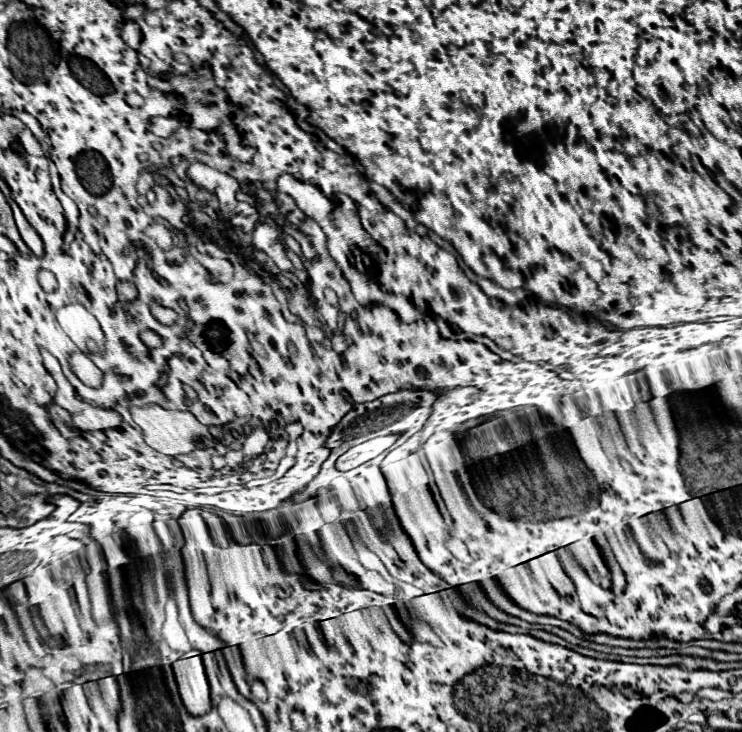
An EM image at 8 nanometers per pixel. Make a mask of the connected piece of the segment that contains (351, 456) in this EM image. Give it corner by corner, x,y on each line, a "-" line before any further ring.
399,435
378,436
378,438
372,438
368,442
362,442
362,444
350,448
348,452
344,452
336,462
336,468
338,470
352,470
352,468
376,458
384,450
391,449
398,437

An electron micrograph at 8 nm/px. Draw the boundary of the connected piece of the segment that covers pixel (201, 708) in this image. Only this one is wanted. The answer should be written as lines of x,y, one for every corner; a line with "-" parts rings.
192,648
184,654
184,656
192,656
192,658
182,658
172,664
180,696
186,704
188,712
192,712
196,716
206,714
212,708
210,684
208,684
206,672
204,672
202,656
198,656
198,654
200,654
200,650

